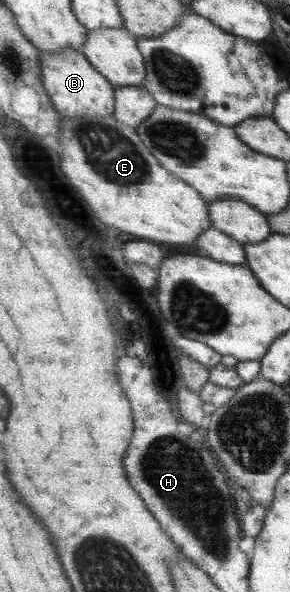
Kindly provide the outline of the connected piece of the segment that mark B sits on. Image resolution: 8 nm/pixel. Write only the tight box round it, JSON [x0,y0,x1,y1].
[40,48,115,118]

